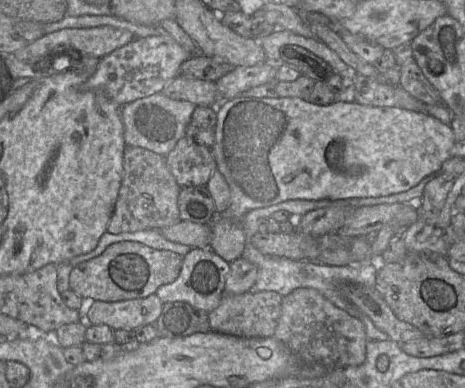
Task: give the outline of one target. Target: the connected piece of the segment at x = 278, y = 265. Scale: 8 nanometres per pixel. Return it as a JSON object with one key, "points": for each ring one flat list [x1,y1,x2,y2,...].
{"points":[[300,199,288,200,268,207,253,209,247,212,242,217,242,219,240,220,240,226,245,234,245,247,241,257,254,264,258,270,257,280,249,291,251,292,275,291,283,297,288,295,289,293,291,293,293,290,297,288,303,288,303,287,314,288,318,290,325,298,330,300,335,306,337,306,340,309,343,309,351,316,356,317,360,321,362,321,365,327,367,339,375,340,375,341,387,340,389,339,388,335,385,332,379,330,368,316,366,316,352,303,346,300,341,295,338,289,338,286,342,282,346,282,346,281,357,282,367,286,370,289,374,289,376,283,375,281,376,271,378,268,378,263,375,259,372,259,370,257,359,262,352,262,350,264,342,265,342,266,326,265,322,263,313,263,311,261,296,261,280,256,264,254,252,244,253,236,255,236,259,232,258,220,260,220,261,218,268,218,274,212,281,211,281,210,287,211,294,218,297,218,311,210,324,208,331,205,343,205,343,204,340,204,340,200,335,200,335,201,300,200]]}

